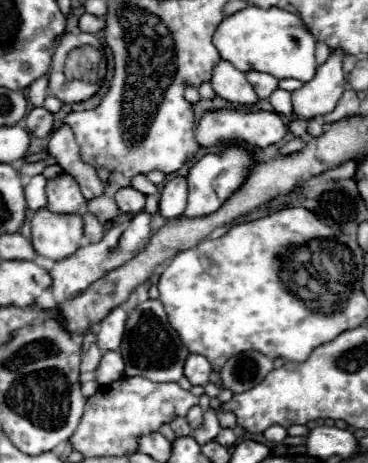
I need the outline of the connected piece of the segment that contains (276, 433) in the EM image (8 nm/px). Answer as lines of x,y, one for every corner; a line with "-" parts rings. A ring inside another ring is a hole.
270,425
266,431
264,431
264,437
268,439
268,441
274,441
274,443
282,443
282,439
286,437
288,433
286,433
286,427
282,427
282,425

